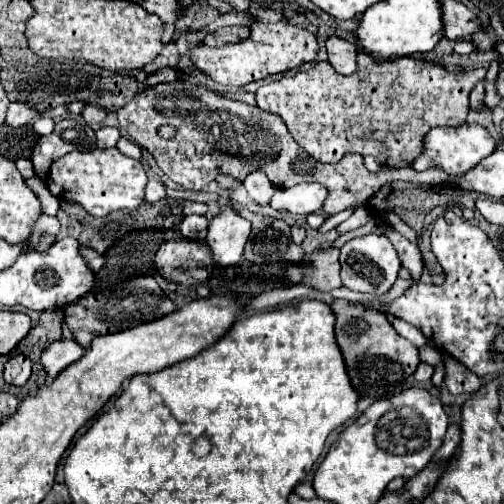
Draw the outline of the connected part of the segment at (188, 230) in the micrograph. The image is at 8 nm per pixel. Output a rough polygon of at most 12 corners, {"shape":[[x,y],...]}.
{"shape":[[189,215],[179,231],[191,241],[203,241],[209,221],[203,215]]}

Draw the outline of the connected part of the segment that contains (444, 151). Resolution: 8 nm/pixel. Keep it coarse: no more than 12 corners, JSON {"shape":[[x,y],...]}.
{"shape":[[481,125],[433,127],[412,167],[463,175],[495,151]]}

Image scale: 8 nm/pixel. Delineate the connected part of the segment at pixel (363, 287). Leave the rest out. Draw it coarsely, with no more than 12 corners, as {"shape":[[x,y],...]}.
{"shape":[[385,235],[341,247],[341,281],[383,295],[397,281],[399,257]]}

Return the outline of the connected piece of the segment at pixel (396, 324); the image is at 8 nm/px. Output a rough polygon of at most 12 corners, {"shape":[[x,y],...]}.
{"shape":[[403,319],[392,322],[399,335],[409,339],[415,347],[427,343],[417,327]]}

